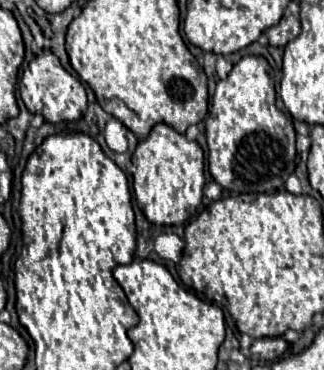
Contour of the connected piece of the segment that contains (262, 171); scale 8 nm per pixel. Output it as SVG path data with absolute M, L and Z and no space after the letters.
M263 56L241 58L225 80L217 82L213 106L205 122L205 136L209 144L209 172L227 190L237 192L271 192L285 184L295 170L295 130L293 122L275 104L275 86L271 66Z

